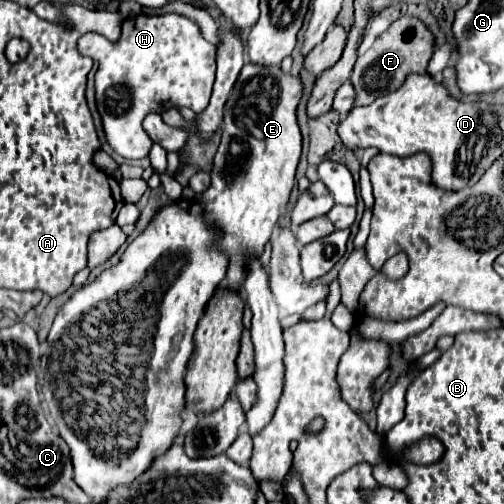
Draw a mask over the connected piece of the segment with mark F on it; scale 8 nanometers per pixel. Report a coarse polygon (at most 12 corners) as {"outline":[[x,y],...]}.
{"outline":[[416,16],[398,18],[358,56],[356,106],[424,72],[434,34]]}

